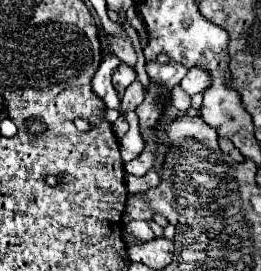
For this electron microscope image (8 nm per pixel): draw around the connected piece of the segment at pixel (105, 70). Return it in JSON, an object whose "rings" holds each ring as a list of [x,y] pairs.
{"rings":[[[103,53],[103,63],[101,63],[101,67],[97,69],[97,73],[91,81],[93,93],[103,101],[105,107],[111,107],[111,109],[119,109],[119,97],[117,97],[117,91],[113,89],[113,85],[111,85],[111,73],[119,63],[121,61],[115,55]]]}

